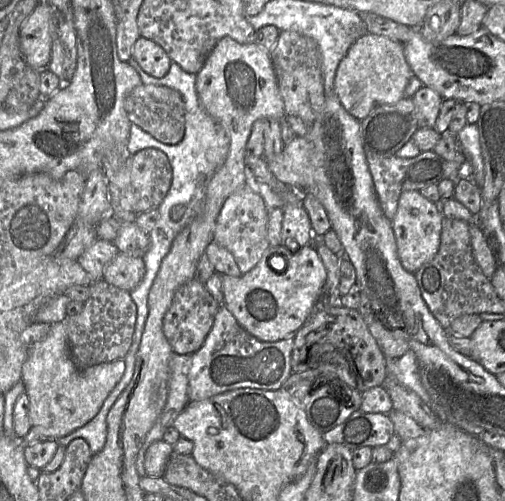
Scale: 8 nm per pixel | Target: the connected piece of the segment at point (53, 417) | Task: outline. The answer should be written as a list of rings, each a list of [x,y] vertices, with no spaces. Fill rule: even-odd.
[[[65,322],[51,324],[46,337],[28,348],[26,359],[22,365],[21,381],[29,397],[31,426],[43,429],[42,434],[50,439],[62,438],[84,426],[99,413],[104,401],[122,378],[125,368],[124,359],[94,365],[82,370],[76,368],[69,353]]]

